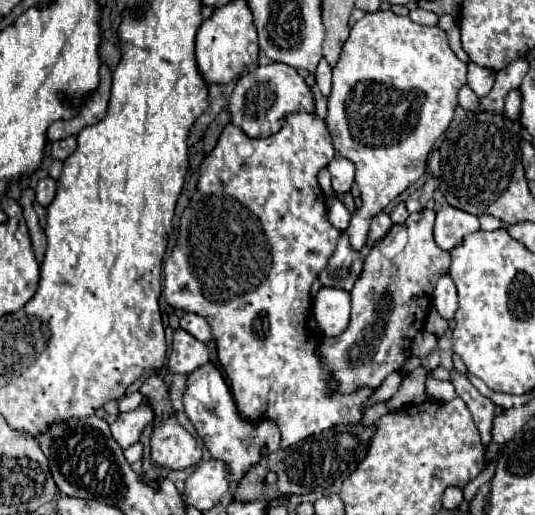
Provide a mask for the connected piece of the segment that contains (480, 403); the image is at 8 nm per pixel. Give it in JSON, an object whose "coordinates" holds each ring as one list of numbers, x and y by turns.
{"coordinates":[[453,371,451,375,451,383,455,385,455,391,457,395,467,403,473,419,475,419,475,425,481,433,481,443,483,443,483,451,487,451,489,443,491,443,491,429,493,429,493,417,495,417,495,403,481,395,465,375,461,375,459,371]]}

